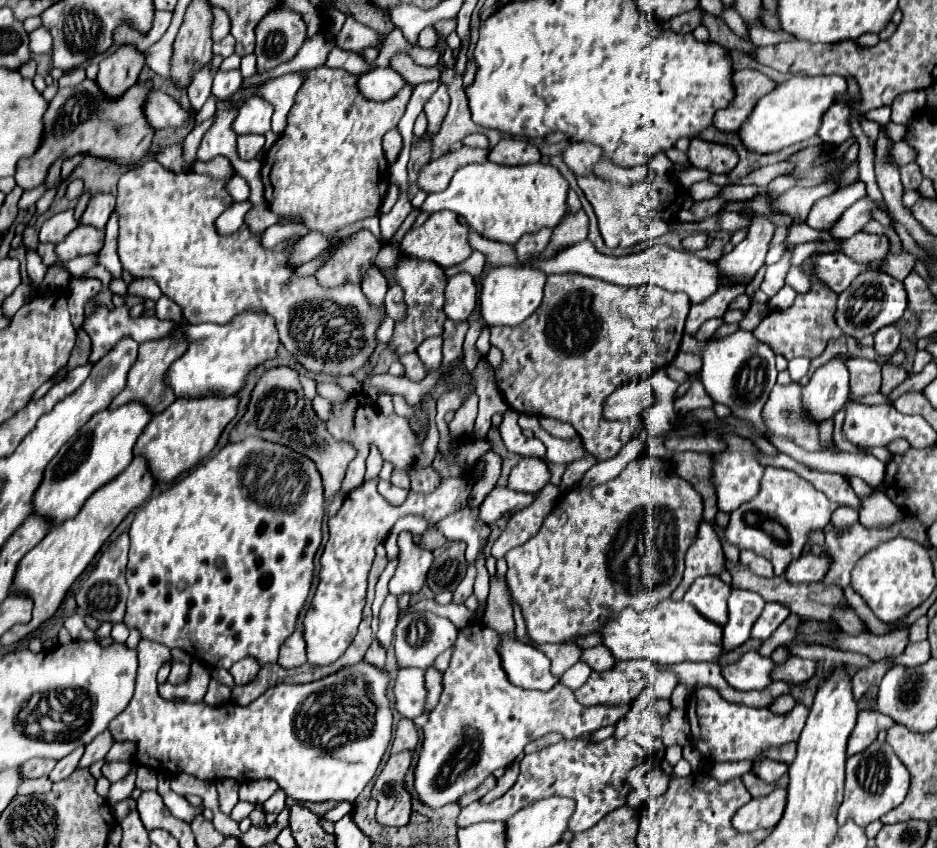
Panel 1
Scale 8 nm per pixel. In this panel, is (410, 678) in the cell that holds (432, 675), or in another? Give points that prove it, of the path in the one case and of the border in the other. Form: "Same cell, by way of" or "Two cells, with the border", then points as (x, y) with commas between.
Two cells, with the border (423, 714), (425, 698), (427, 695), (427, 691), (425, 688), (426, 670)

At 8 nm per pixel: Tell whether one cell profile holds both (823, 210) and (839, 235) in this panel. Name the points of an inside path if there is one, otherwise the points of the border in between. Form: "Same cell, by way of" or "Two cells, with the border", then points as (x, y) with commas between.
Two cells, with the border (829, 232), (832, 225), (838, 221), (844, 211), (848, 210), (848, 207), (851, 207), (858, 199), (866, 196)

